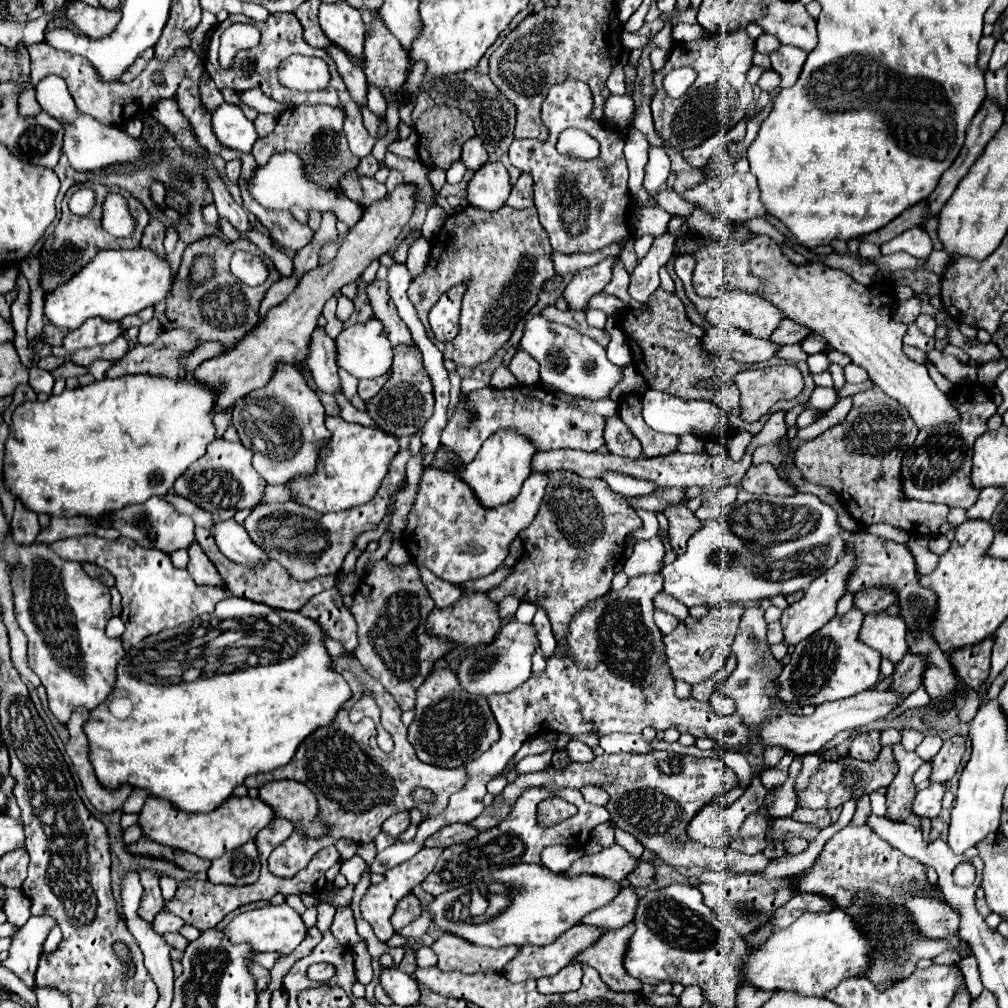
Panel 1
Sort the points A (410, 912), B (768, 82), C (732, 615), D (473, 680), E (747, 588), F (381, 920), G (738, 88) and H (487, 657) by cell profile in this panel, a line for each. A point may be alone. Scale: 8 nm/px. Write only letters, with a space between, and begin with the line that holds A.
A
B
C
D H
E
F
G

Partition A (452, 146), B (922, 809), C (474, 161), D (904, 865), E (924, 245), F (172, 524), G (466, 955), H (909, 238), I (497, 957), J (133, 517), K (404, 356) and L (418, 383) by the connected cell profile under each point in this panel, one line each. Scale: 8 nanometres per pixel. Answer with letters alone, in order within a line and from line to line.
A
B
C
D
E H
F J
G I
K L

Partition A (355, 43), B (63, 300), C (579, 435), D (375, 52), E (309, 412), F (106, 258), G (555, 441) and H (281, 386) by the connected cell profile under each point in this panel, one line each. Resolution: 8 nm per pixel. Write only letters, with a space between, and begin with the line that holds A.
A
B F
C G
D
E H

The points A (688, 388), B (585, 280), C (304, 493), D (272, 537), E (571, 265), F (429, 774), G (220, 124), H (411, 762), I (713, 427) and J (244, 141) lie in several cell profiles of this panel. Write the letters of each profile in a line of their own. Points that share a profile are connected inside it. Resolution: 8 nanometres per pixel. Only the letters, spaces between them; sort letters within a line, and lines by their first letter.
A
B
C
D
E
F H
G J
I

